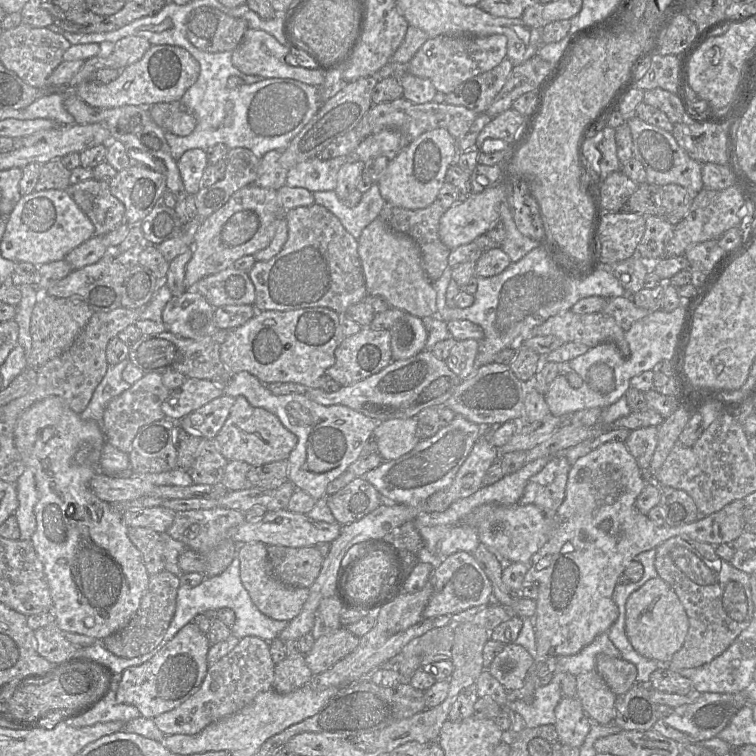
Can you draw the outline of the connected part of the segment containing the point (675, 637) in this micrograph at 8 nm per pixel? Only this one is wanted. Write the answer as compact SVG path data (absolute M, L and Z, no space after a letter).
M660 577L649 579L627 599L625 632L633 648L645 658L669 663L683 646L688 628L688 616L679 597Z

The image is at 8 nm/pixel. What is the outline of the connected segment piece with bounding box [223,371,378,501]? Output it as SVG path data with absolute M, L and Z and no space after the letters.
M246 371L235 373L229 383L223 386L224 395L244 396L251 405L260 407L276 415L282 424L297 437L297 444L288 457L288 481L297 489L308 493L315 501L327 496L328 485L346 472L349 466L362 454L365 443L373 436L377 422L362 413L343 405L321 405L304 394L273 394L266 384Z

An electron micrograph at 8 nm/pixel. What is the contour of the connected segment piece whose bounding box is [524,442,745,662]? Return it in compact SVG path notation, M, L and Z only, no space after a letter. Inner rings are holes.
M607 442L599 446L598 448L590 451L585 456L577 459L571 466L568 472L567 484L565 489L565 497L557 509L554 519L551 519L551 534L548 541L541 547L541 549L535 553L529 564L528 571L524 577L525 583L533 583L538 586L538 597L536 599L536 613L533 618L534 622L534 634L537 647L537 656L541 662L546 662L550 658L571 656L577 654L584 647L592 643L595 638L602 634L608 632L612 624L618 618L618 608L613 599L613 593L616 585L619 583L620 576L624 573L629 563L634 560L635 556L641 552L656 549L664 541L675 536L687 536L692 540L705 542L713 545L714 547L720 544L730 544L732 545L744 531L744 501L736 500L728 505L726 505L721 510L712 513L708 516L702 517L701 519L685 525L680 526L668 526L668 525L656 525L648 515L640 513L636 506L635 501L639 494L642 492L646 484L646 479L644 477L644 472L639 468L636 460L631 455L630 451L626 447L625 443L622 442ZM605 522L610 522L610 527L605 529Z

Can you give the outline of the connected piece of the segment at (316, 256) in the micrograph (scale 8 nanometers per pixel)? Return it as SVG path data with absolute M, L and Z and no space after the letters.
M316 203L311 206L303 206L287 210L284 213L284 218L287 222L288 238L281 251L268 261L256 261L248 273L255 287L256 298L254 307L256 312L266 310L290 311L308 307L325 307L334 310L338 314L344 314L350 306L363 301L367 295L367 290L358 254L358 241L344 228L339 219L328 209Z

